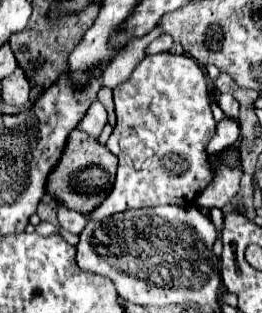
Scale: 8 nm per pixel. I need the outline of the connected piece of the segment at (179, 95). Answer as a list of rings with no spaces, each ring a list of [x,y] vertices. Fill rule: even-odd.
[[[147,54],[143,62],[137,64],[133,74],[113,90],[113,98],[117,124],[107,140],[107,148],[119,158],[119,168],[113,194],[109,200],[105,200],[105,204],[101,204],[101,208],[97,208],[97,212],[89,216],[89,220],[103,220],[111,214],[131,208],[151,208],[165,204],[187,206],[215,178],[211,156],[207,152],[207,144],[215,134],[215,120],[209,108],[209,92],[203,68],[187,54]]]

